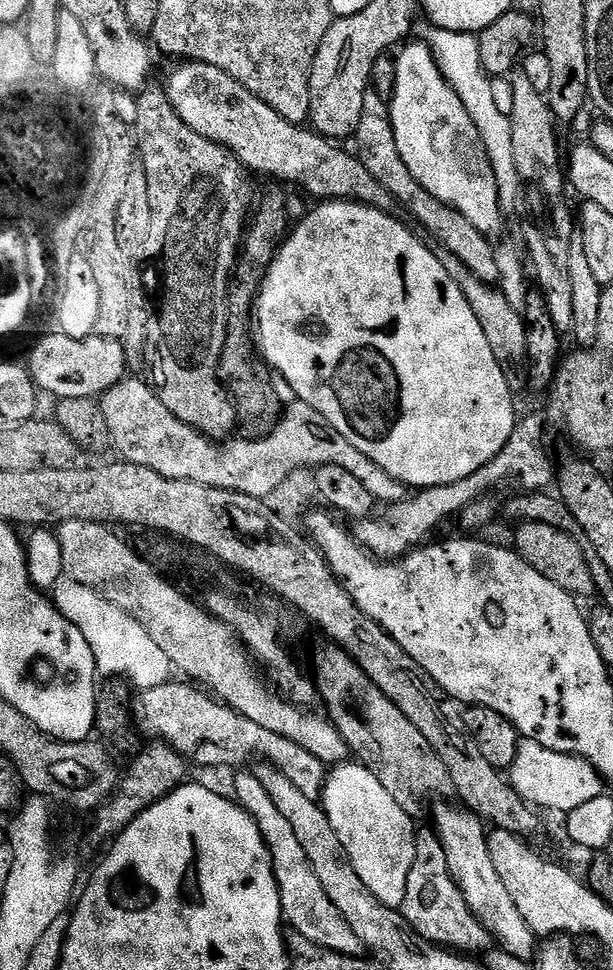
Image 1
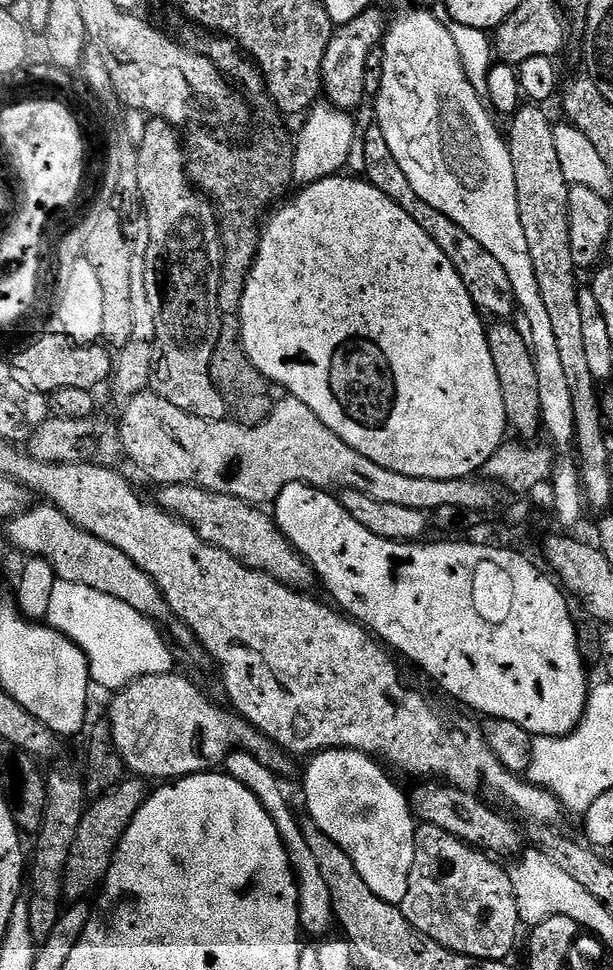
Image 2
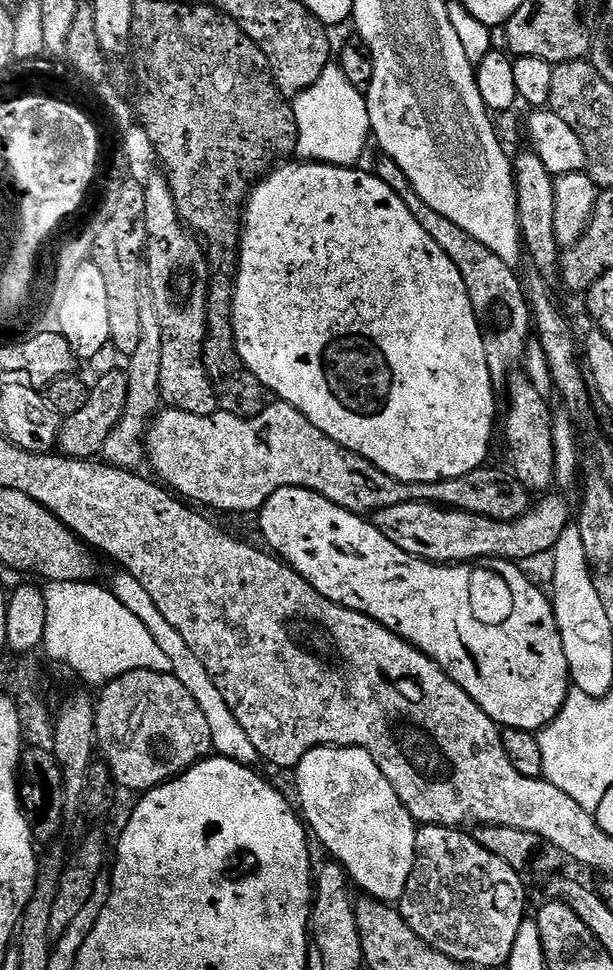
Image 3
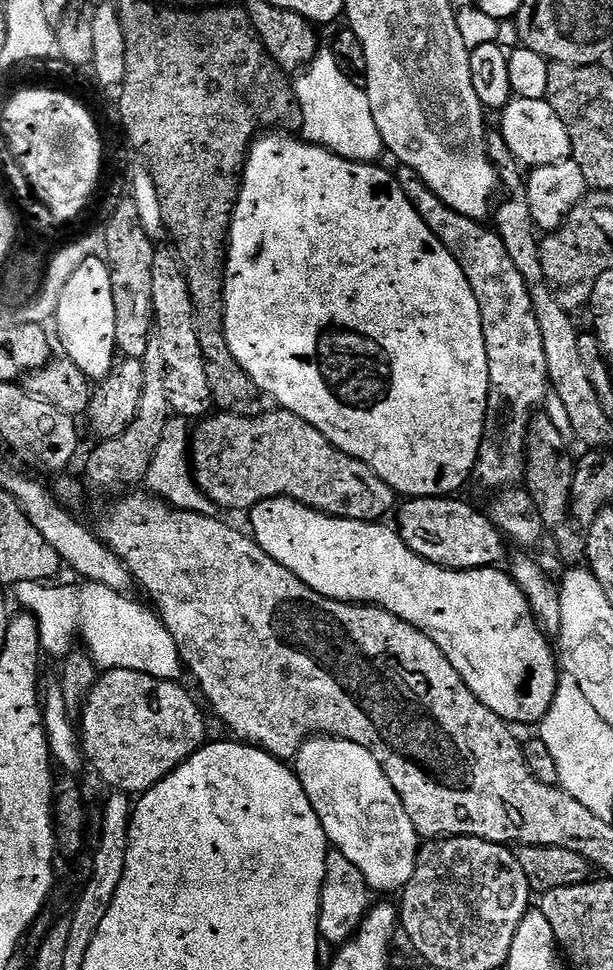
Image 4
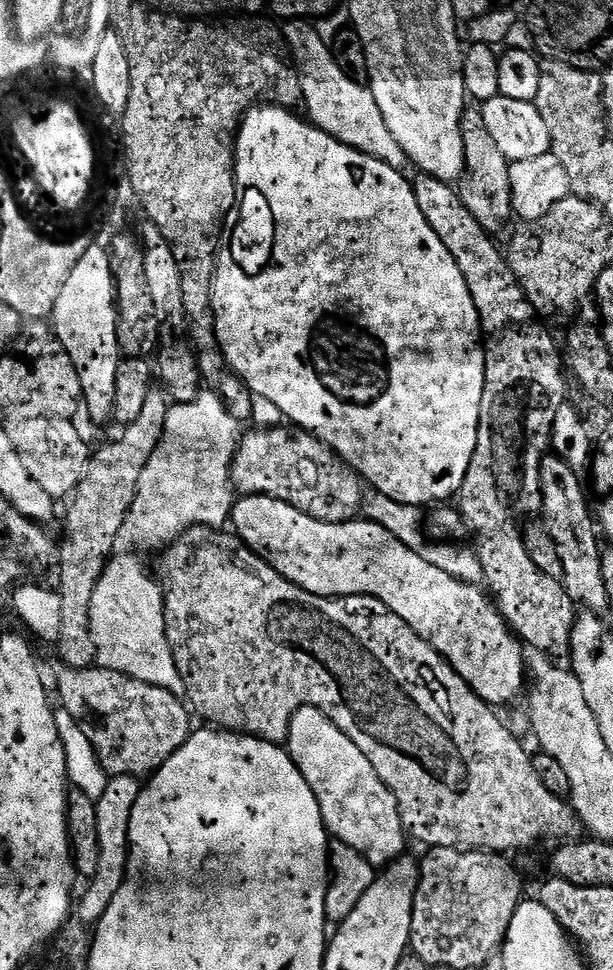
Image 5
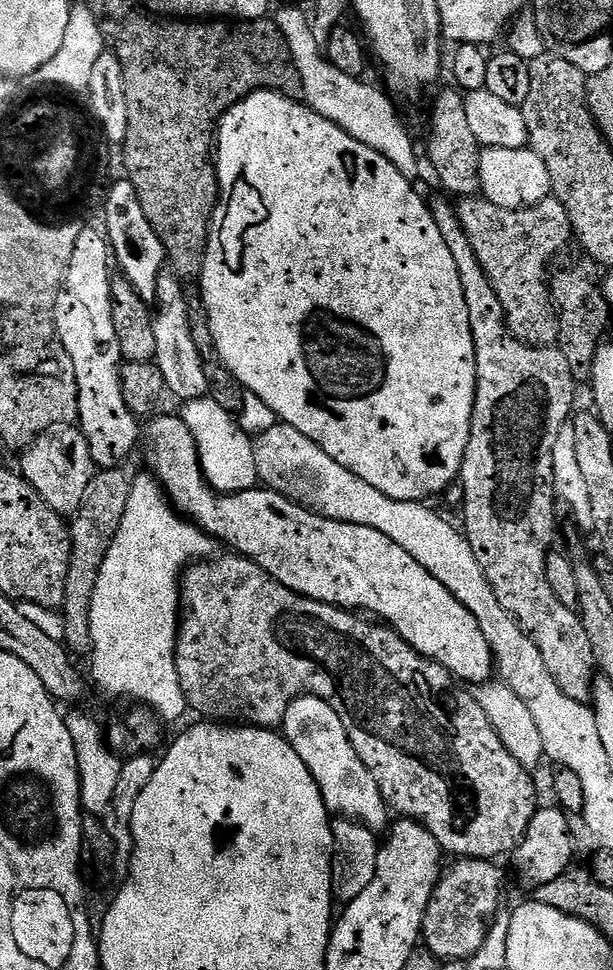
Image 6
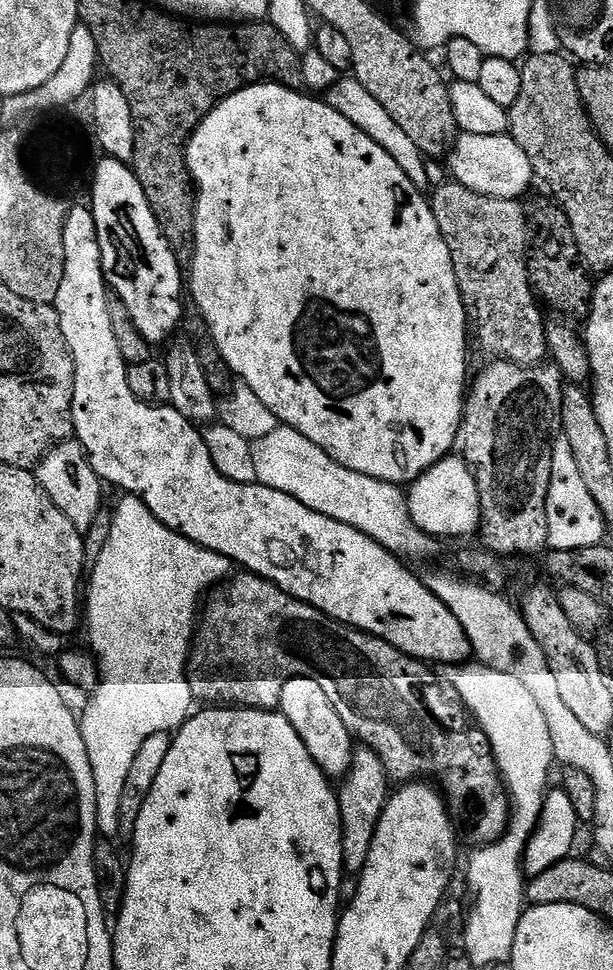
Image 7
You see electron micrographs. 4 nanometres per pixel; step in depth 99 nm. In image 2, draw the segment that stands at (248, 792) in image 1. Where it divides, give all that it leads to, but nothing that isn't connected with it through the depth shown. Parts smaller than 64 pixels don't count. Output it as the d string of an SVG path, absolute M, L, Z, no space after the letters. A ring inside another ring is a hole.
M243 750L231 752L224 759L223 771L228 773L230 778L242 782L249 788L256 798L264 806L272 818L274 824L278 826L278 832L284 845L288 847L288 857L292 863L292 869L296 875L296 885L298 886L298 902L300 903L300 926L305 933L312 936L324 938L328 932L334 928L334 913L332 910L332 899L330 889L326 886L326 881L322 878L322 870L318 870L318 862L314 859L314 853L310 851L310 846L306 846L306 838L301 821L296 821L296 816L292 813L292 808L288 805L288 800L284 797L284 788L281 777L272 772L254 754Z

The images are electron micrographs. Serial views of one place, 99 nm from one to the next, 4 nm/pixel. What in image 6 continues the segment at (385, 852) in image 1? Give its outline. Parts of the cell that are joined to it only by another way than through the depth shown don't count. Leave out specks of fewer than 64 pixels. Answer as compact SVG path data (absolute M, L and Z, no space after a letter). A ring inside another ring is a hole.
M300 696L293 700L286 710L282 735L290 746L294 746L298 758L306 762L314 782L318 782L318 790L329 813L340 818L355 818L377 834L389 827L390 809L378 790L378 782L374 782L374 774L366 770L346 734L346 726L342 726L342 718L338 718L329 704L317 696Z

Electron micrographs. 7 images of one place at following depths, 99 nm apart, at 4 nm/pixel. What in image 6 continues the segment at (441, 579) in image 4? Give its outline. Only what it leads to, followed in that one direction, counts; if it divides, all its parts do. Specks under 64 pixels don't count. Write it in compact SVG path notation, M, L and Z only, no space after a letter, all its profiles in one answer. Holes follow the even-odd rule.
M179 415L159 416L151 421L153 424L148 428L148 440L152 443L148 448L148 464L153 468L149 469L159 480L172 507L181 516L191 520L197 528L217 541L225 540L232 547L229 549L233 553L262 566L262 570L282 582L282 586L311 600L334 604L338 608L359 610L379 618L389 628L393 628L411 648L418 650L418 654L439 662L457 681L465 680L460 682L472 684L468 686L479 686L493 679L492 647L478 626L478 618L474 618L474 614L470 614L470 610L466 610L466 606L462 606L462 602L458 602L458 598L454 598L454 594L450 594L450 590L446 590L446 586L442 586L442 582L438 582L438 578L434 578L426 566L418 566L418 562L414 562L414 558L410 558L410 554L406 554L398 542L386 538L386 534L378 534L378 530L370 530L370 526L327 520L297 501L260 486L249 492L217 492L204 476L198 446L194 434L190 434L190 426L186 426Z

